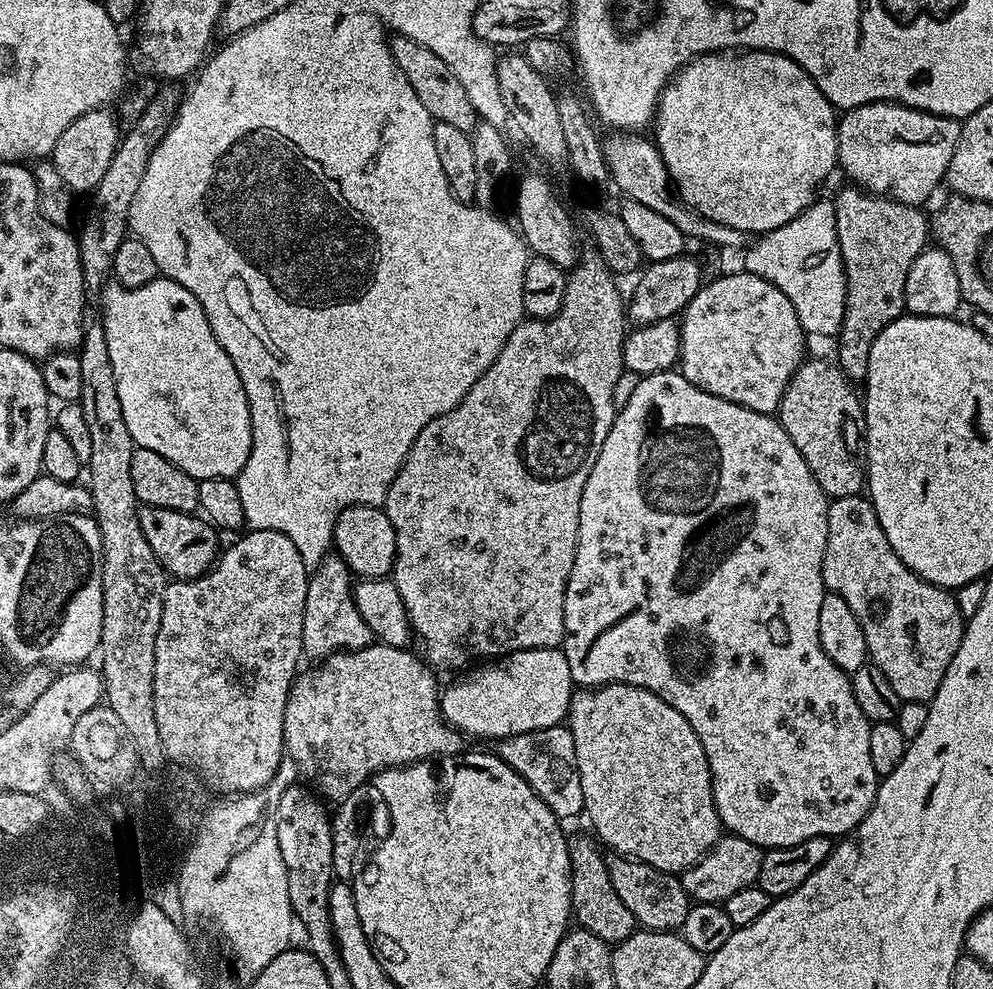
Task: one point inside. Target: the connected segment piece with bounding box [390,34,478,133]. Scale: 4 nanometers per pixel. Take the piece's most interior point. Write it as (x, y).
(438, 86)

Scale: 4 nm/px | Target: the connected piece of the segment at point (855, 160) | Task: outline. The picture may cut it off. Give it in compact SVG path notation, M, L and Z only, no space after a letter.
M887 100L877 104L863 104L857 108L847 109L839 117L836 125L836 159L839 167L849 176L853 185L865 192L875 192L878 196L889 196L903 204L924 206L932 196L932 191L939 184L945 183L950 166L950 158L954 158L954 150L958 146L958 138L962 124L949 116L934 116L930 112L919 112L916 108L908 108Z

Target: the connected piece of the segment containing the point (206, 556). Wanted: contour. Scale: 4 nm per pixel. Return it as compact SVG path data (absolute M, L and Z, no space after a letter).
M145 504L138 511L138 522L142 526L142 534L146 534L146 542L150 542L150 550L154 550L154 558L158 558L169 577L177 580L193 580L204 575L222 551L222 543L216 537L217 529L199 515Z

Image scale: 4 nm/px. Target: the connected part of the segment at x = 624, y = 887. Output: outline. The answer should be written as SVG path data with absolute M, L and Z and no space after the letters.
M619 854L609 855L607 862L610 883L614 885L618 898L622 898L626 910L634 914L641 929L657 932L683 929L690 907L690 897L686 894L679 875L660 872L646 862Z

